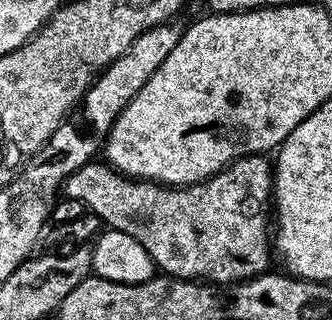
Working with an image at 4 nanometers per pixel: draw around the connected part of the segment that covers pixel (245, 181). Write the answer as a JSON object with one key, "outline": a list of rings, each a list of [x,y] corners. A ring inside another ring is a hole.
{"outline":[[[262,154],[243,156],[207,180],[181,186],[139,182],[119,174],[109,163],[93,160],[66,179],[62,192],[65,197],[83,202],[85,207],[97,215],[101,223],[109,229],[123,231],[136,238],[151,256],[159,273],[175,276],[181,280],[231,284],[263,275],[271,267],[274,177],[271,161],[266,160],[269,159]]]}

